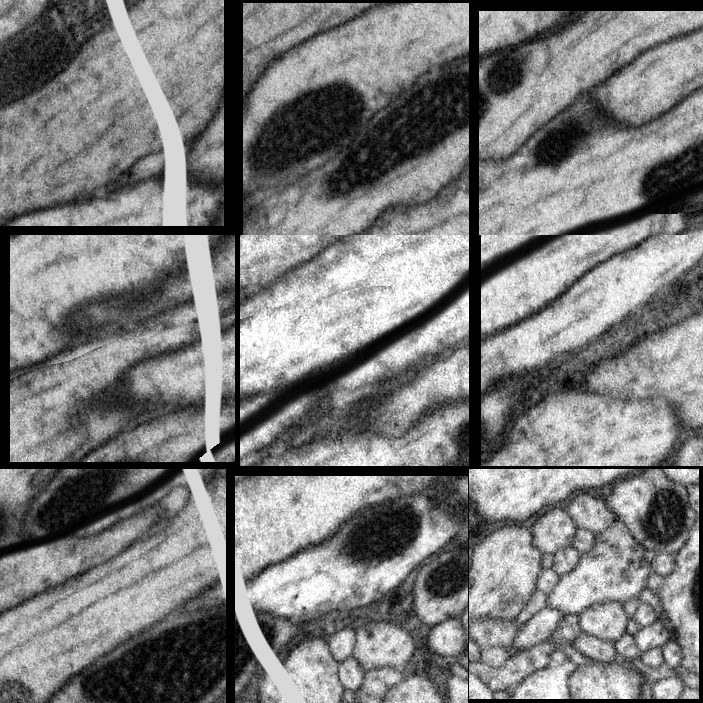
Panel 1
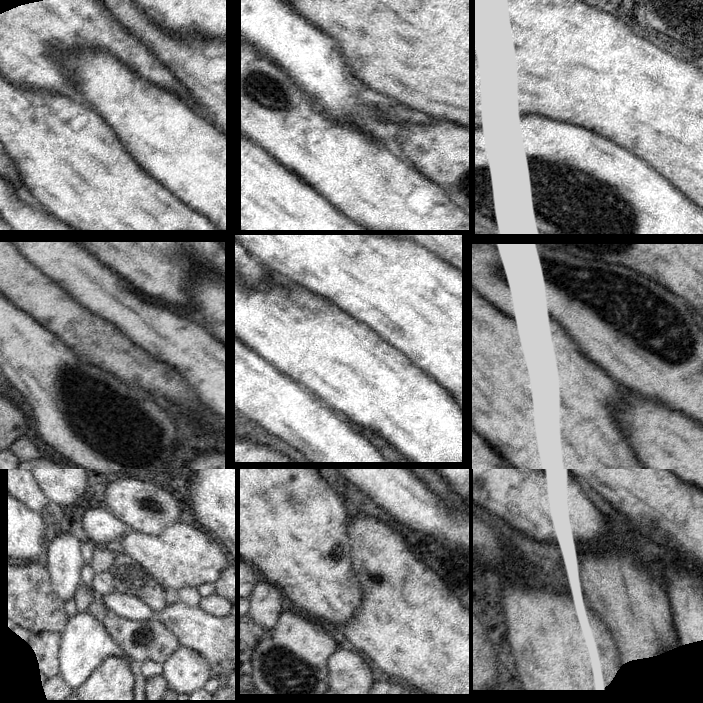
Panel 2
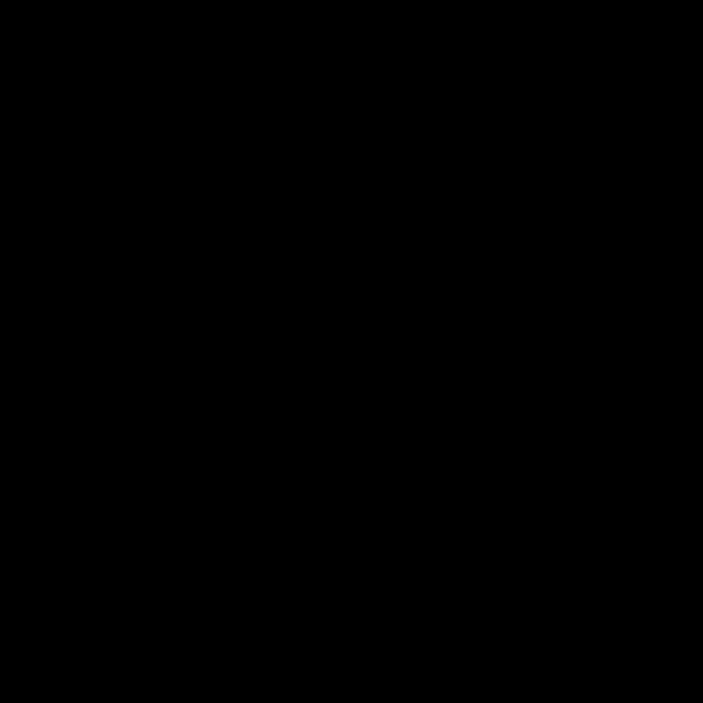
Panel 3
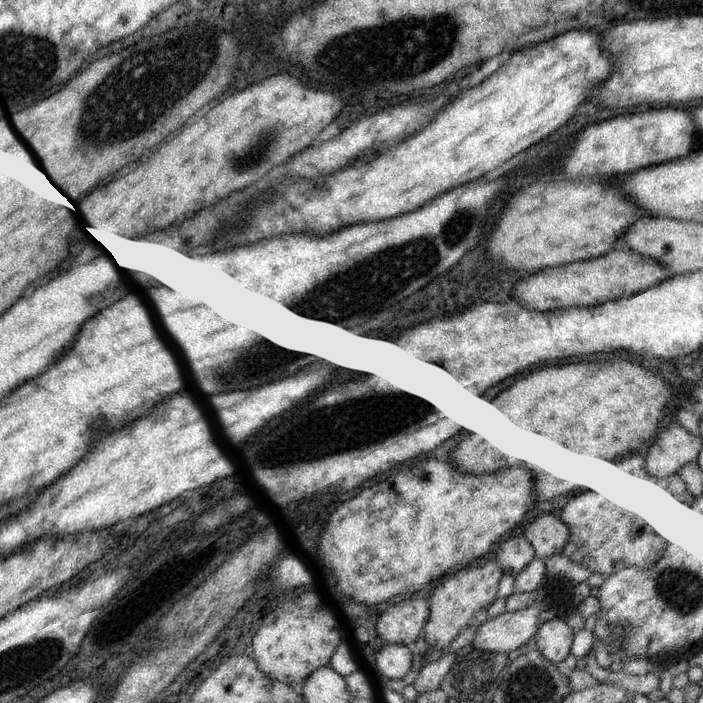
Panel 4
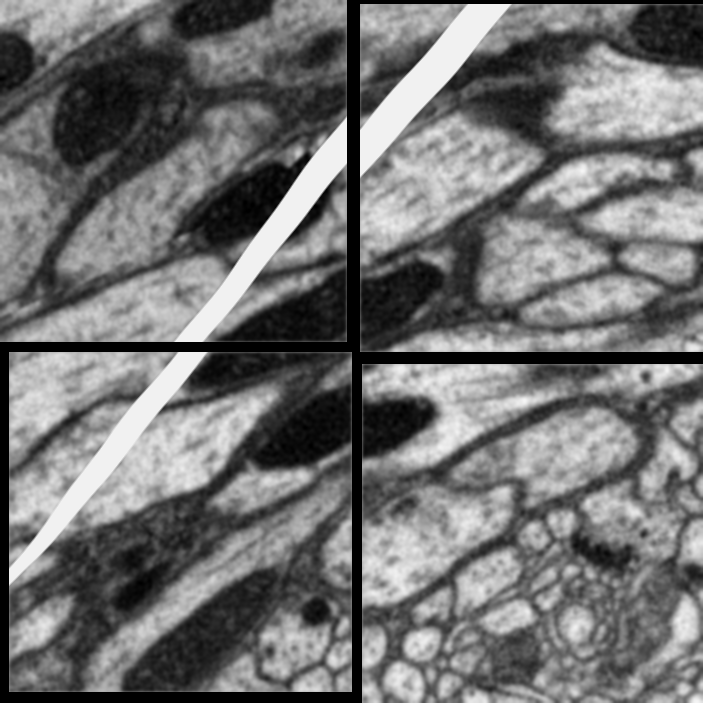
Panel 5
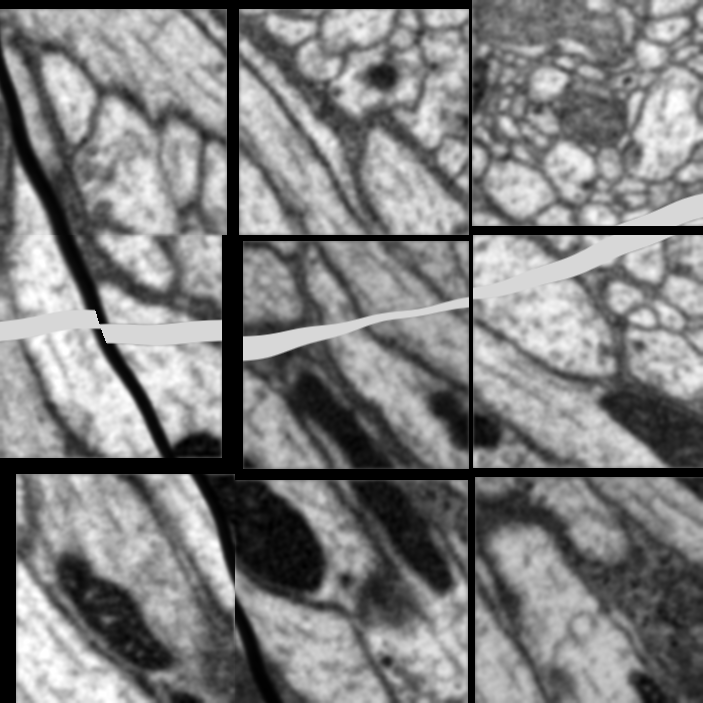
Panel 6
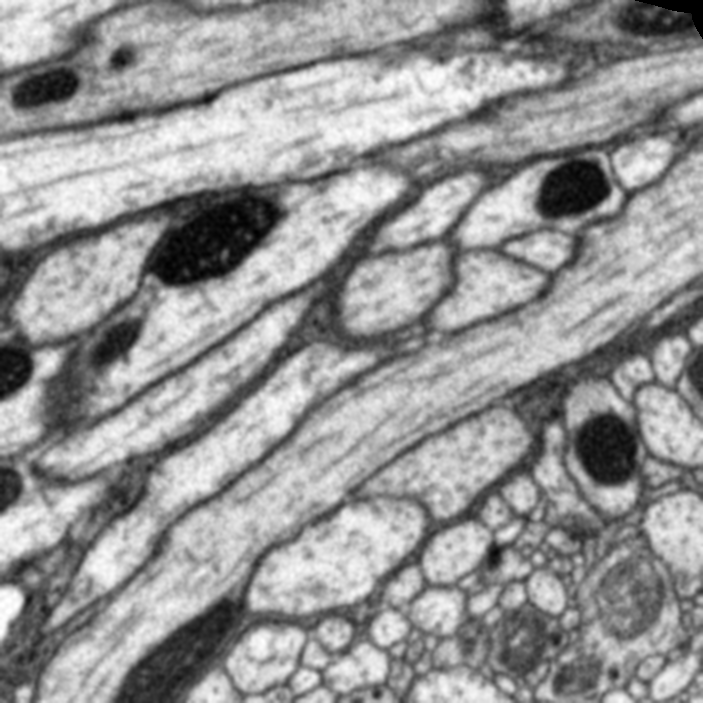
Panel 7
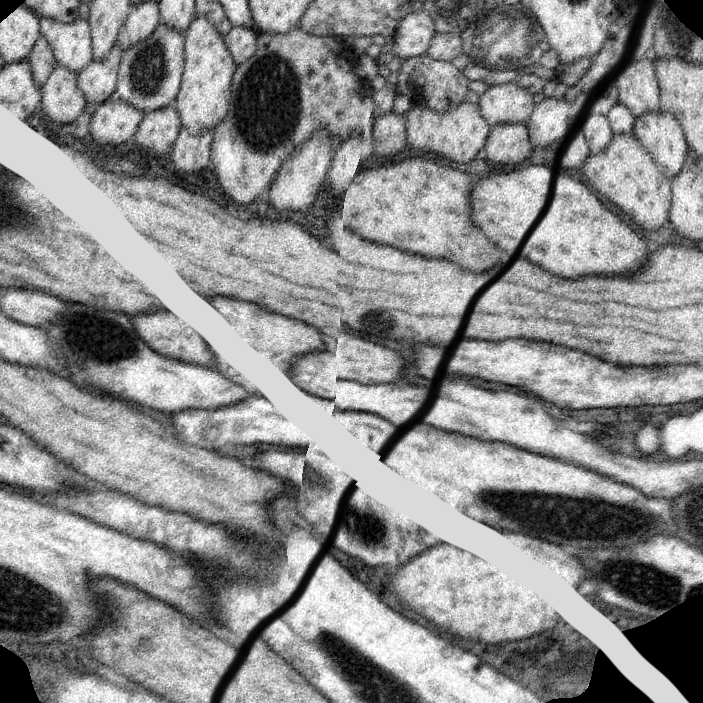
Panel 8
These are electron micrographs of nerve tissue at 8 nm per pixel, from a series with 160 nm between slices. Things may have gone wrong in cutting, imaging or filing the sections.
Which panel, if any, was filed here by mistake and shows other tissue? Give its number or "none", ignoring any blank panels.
none

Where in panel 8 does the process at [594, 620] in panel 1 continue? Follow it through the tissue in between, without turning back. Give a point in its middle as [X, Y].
[414, 31]

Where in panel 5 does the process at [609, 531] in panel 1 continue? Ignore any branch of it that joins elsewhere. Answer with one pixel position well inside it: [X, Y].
[516, 615]

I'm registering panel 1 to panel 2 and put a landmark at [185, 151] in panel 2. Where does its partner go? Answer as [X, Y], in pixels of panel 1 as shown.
[136, 398]

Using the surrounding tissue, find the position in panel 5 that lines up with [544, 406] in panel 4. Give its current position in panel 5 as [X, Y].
[557, 434]

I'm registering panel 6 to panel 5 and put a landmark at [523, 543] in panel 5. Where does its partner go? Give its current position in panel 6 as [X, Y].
[486, 161]

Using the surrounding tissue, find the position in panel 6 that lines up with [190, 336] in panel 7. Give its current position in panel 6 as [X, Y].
[377, 549]

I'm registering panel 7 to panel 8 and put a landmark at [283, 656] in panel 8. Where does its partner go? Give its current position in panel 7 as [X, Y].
[154, 106]

